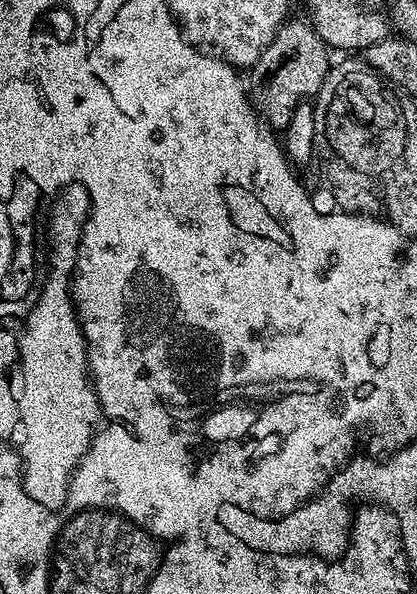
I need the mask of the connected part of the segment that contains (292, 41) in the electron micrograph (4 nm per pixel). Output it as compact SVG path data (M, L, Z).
M305 19L293 20L286 20L273 42L251 67L251 100L258 114L277 131L284 131L289 126L297 105L316 98L331 68L331 50L313 30L312 24Z

